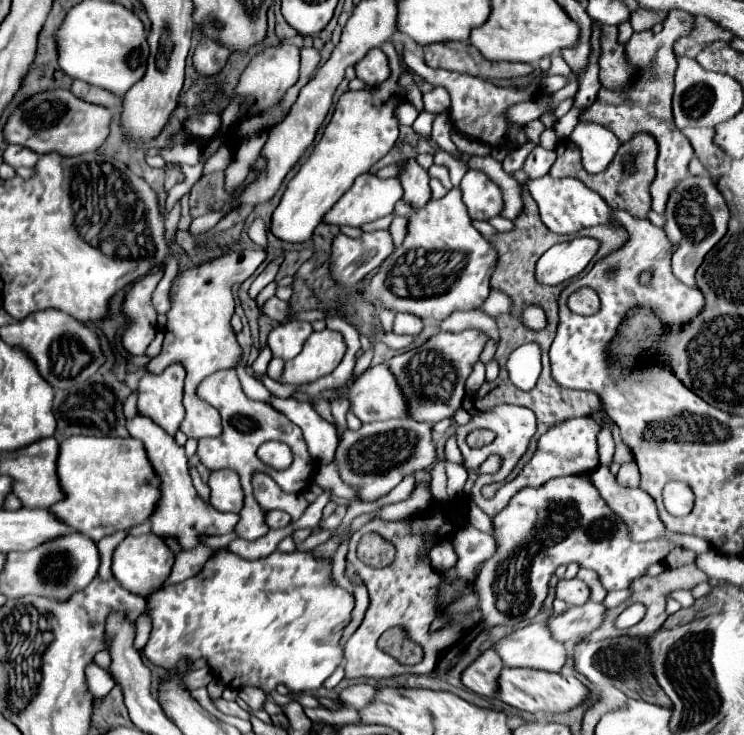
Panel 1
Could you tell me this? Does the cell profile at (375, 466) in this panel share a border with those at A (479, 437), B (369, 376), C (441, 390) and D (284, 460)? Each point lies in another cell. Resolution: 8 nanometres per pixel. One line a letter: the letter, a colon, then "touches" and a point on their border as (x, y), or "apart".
A: apart
B: touches (385, 420)
C: touches (420, 420)
D: apart

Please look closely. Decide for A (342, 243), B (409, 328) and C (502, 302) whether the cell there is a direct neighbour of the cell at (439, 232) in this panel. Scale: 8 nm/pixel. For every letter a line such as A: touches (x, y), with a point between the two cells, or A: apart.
A: touches (379, 265)
B: touches (411, 314)
C: touches (486, 298)

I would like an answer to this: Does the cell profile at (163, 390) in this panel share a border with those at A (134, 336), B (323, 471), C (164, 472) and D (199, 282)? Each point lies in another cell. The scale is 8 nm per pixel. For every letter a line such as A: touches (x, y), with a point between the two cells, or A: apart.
A: apart
B: apart
C: touches (156, 423)
D: touches (183, 385)

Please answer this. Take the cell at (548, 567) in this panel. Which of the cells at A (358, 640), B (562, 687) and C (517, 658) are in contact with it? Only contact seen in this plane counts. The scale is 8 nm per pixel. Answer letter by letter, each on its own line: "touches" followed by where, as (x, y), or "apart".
A: touches (476, 596)
B: apart
C: touches (524, 622)

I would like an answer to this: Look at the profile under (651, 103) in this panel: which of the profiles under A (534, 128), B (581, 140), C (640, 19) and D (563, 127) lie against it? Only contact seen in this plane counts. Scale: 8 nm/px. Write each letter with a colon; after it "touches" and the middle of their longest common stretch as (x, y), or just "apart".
A: apart
B: touches (604, 127)
C: touches (641, 31)
D: touches (581, 114)

